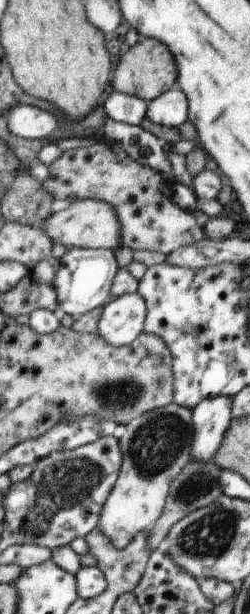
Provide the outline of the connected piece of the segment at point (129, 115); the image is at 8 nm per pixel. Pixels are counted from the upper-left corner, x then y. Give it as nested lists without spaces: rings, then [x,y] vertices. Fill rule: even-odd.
[[[110,91],[108,98],[101,105],[107,118],[119,123],[139,125],[145,117],[147,102],[130,94]]]

